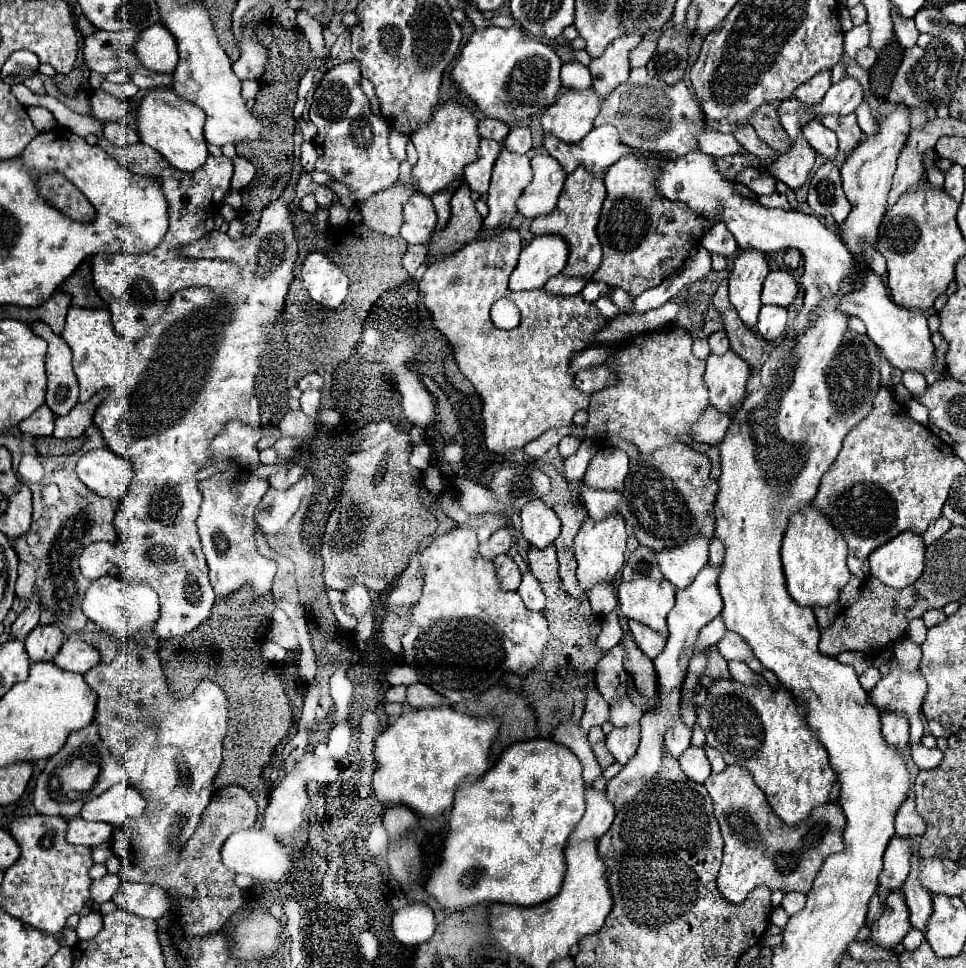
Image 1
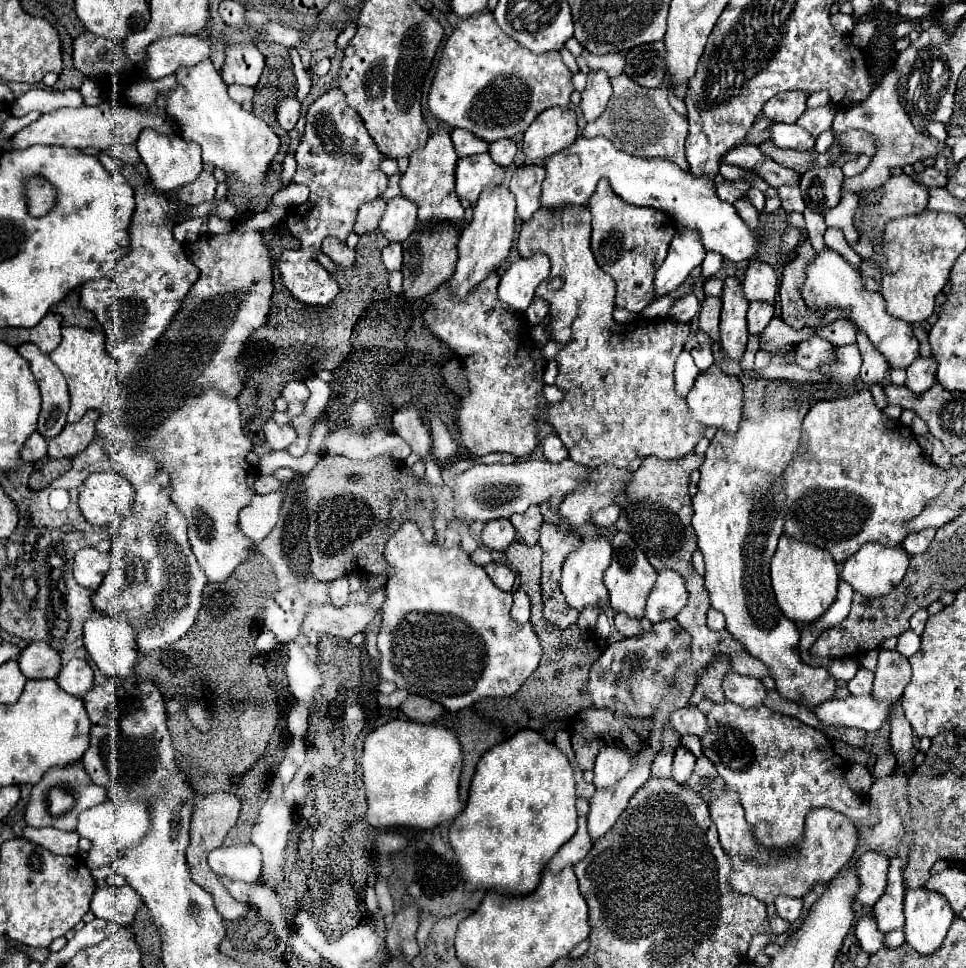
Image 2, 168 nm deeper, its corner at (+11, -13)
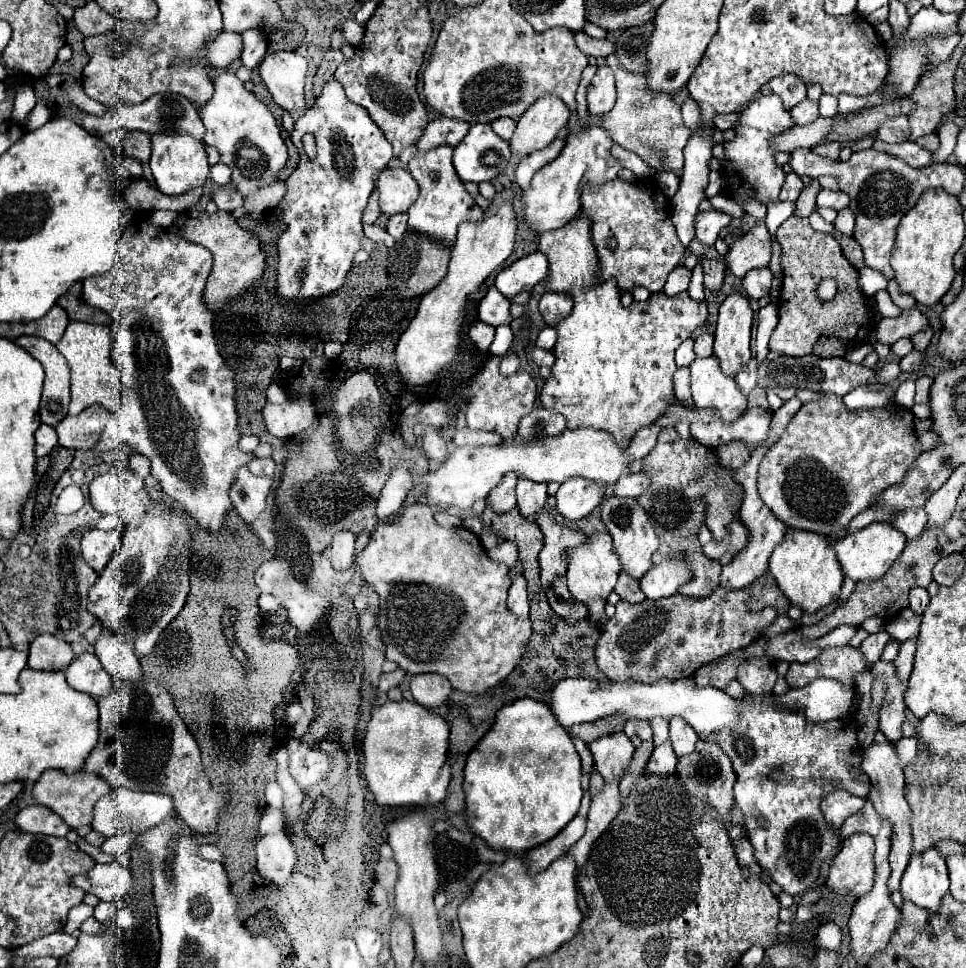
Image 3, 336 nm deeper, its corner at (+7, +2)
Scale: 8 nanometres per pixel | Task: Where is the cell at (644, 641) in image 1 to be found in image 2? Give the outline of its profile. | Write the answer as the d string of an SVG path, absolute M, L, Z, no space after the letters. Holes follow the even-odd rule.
M622 614L614 616L614 626L618 628L618 632L624 638L634 638L634 636L640 636L640 634L652 630L650 620L630 620L628 616L622 616Z

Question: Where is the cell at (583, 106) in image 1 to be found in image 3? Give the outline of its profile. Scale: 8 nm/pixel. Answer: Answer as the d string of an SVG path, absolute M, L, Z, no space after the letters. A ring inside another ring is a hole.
M546 95L530 105L520 121L516 123L516 131L510 139L510 147L520 157L530 155L532 151L548 147L560 133L560 129L568 123L570 111L558 97Z

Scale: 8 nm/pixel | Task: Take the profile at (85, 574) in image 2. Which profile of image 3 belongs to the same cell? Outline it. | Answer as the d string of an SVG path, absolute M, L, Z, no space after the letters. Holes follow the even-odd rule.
M90 529L82 537L82 555L86 563L96 573L100 573L120 545L122 545L122 531Z

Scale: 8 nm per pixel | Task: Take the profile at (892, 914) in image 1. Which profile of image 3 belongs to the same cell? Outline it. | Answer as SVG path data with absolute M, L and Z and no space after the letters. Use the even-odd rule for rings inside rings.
M884 741L884 743L872 743L870 747L864 749L864 759L862 759L862 769L864 773L870 777L870 793L868 793L868 799L872 801L874 809L880 813L880 817L886 817L890 823L892 823L892 851L890 851L890 867L892 867L892 875L890 875L890 891L896 891L900 889L900 879L902 879L902 873L908 865L908 859L910 859L910 853L912 853L912 829L910 829L910 805L904 797L904 773L898 765L898 757L894 753L894 747Z

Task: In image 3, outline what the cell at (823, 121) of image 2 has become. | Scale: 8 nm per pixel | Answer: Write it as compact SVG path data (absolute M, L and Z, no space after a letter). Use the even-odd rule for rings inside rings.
M804 99L804 101L800 101L798 105L794 105L790 109L790 115L792 115L796 125L808 125L808 123L812 123L820 115L818 113L818 101Z

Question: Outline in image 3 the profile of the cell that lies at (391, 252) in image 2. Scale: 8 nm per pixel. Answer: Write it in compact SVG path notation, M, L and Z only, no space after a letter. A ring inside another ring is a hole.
M406 213L390 215L390 217L388 217L388 223L386 223L386 231L388 231L396 241L400 241L400 239L404 237L404 231L408 229L406 221L408 221L408 215L406 215Z

